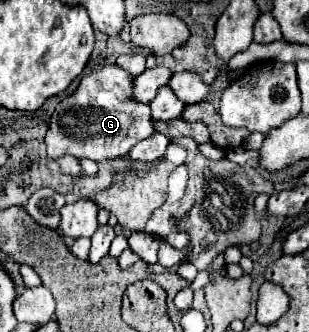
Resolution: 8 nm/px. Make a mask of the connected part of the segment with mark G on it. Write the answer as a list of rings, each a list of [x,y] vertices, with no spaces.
[[[104,65],[96,71],[92,71],[90,75],[82,77],[78,89],[66,97],[56,111],[52,113],[52,121],[50,121],[50,129],[46,133],[46,153],[52,159],[64,157],[64,155],[72,155],[76,159],[92,159],[92,161],[106,161],[106,159],[118,159],[118,157],[126,157],[130,147],[136,145],[138,141],[150,137],[156,133],[154,127],[154,119],[152,119],[152,111],[148,103],[138,103],[134,101],[134,75],[122,71],[118,65]]]

